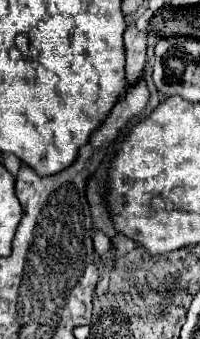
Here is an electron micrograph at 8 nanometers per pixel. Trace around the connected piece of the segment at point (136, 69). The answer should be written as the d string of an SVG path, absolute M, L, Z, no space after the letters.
M134 22L128 24L128 28L124 32L126 80L128 80L128 84L134 84L142 76L144 62L146 62L146 42L148 42L146 30L138 30L138 26Z

